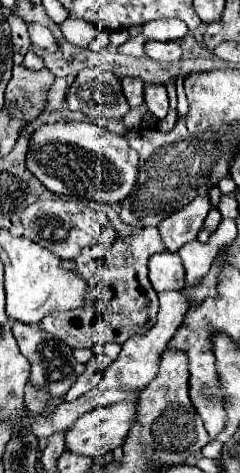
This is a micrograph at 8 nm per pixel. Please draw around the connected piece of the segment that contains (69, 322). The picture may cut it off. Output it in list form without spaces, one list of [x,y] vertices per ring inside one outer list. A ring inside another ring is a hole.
[[[146,227],[136,235],[116,239],[110,249],[98,249],[98,245],[84,247],[74,257],[72,273],[86,281],[84,305],[70,311],[54,311],[40,319],[38,327],[56,335],[68,347],[92,349],[104,343],[124,343],[132,335],[146,335],[156,321],[158,295],[150,289],[148,281],[148,257],[162,253],[162,239],[156,227]]]

